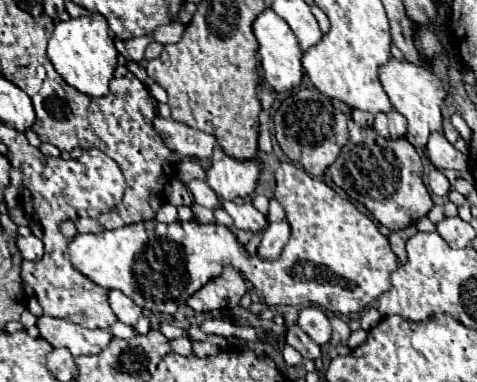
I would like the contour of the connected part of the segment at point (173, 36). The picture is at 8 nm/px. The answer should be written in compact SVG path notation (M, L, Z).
M171 22L169 26L161 26L161 30L157 30L157 34L153 34L153 38L159 44L175 44L181 40L185 26L181 22Z

